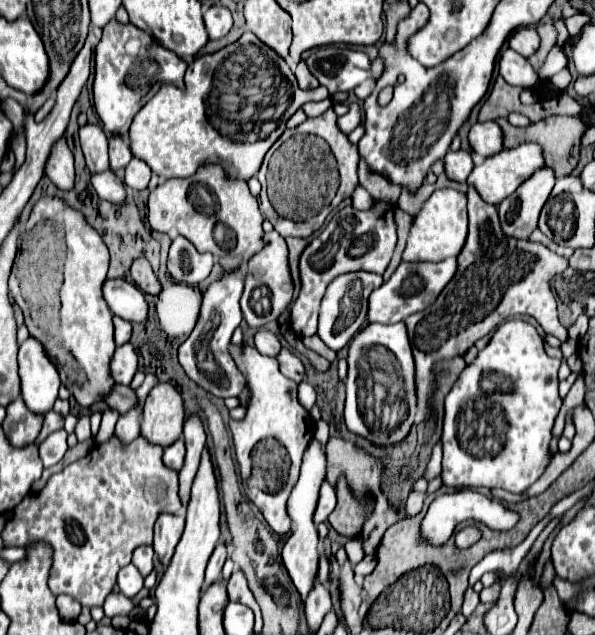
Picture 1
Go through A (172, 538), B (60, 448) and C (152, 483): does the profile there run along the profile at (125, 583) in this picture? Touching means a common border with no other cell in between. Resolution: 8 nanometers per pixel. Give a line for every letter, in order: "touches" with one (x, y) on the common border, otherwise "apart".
A: apart
B: apart
C: touches (118, 572)

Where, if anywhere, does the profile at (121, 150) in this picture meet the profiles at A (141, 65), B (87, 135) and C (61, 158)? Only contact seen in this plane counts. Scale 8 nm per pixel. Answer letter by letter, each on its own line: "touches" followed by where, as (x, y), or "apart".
A: touches (119, 135)
B: touches (108, 154)
C: apart

